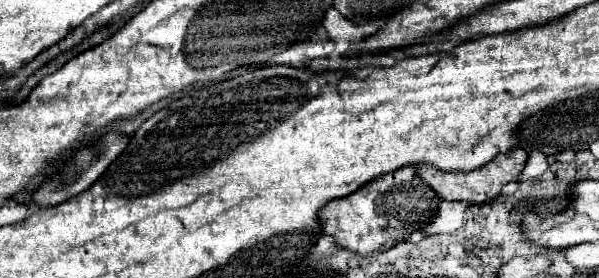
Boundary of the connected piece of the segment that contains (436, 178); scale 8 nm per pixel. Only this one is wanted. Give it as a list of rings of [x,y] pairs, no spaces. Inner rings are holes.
[[[513,148],[511,152],[507,152],[503,156],[495,156],[495,160],[491,160],[491,164],[485,164],[483,168],[471,170],[471,172],[463,172],[463,170],[443,172],[443,170],[431,168],[429,164],[417,166],[417,172],[423,180],[427,180],[427,184],[431,184],[431,188],[435,188],[435,192],[439,192],[439,196],[443,196],[443,200],[463,200],[469,204],[483,204],[483,202],[489,202],[495,196],[499,196],[501,188],[505,184],[517,180],[517,176],[525,168],[527,158],[529,158],[529,154],[523,148]]]

